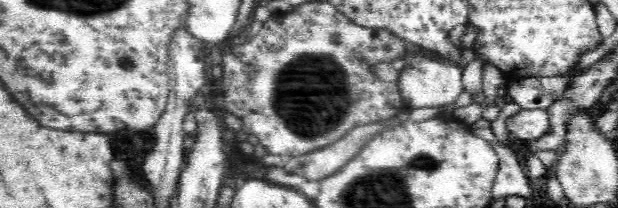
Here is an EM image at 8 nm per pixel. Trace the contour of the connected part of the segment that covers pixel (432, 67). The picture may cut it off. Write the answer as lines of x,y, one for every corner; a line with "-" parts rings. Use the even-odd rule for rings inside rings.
420,59
400,72
399,91
410,109
442,108
456,102
464,92
461,69
460,66
448,64
446,60

